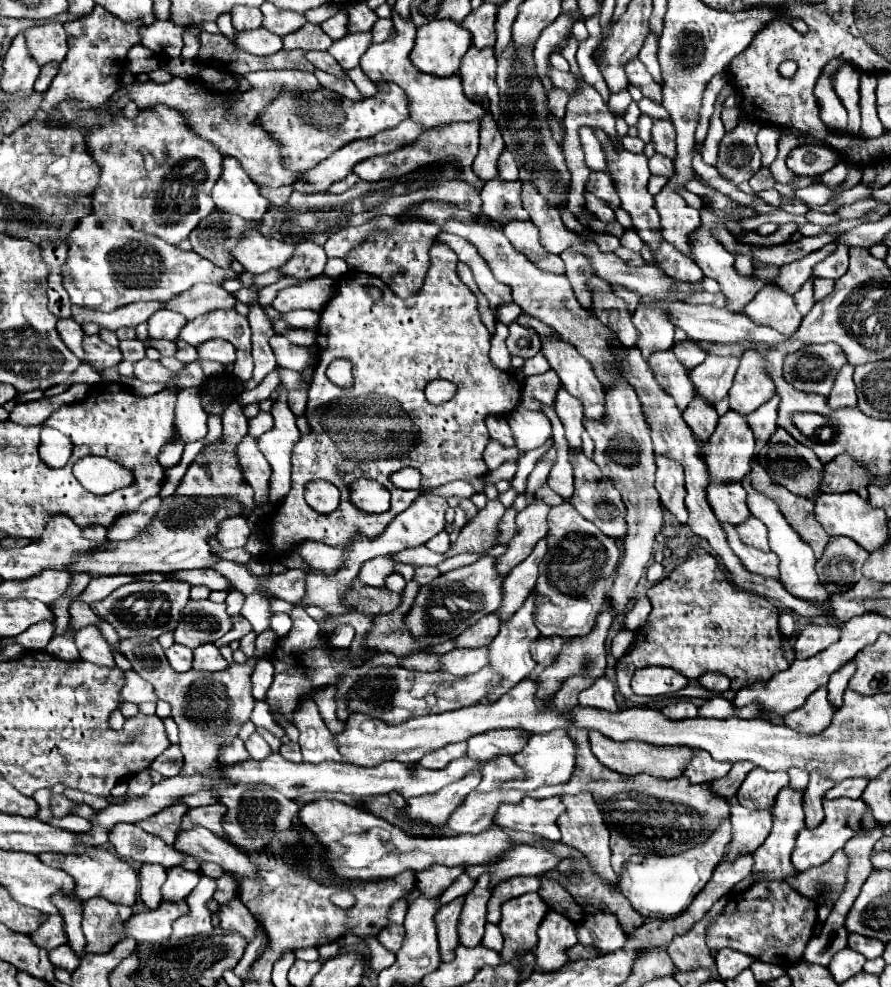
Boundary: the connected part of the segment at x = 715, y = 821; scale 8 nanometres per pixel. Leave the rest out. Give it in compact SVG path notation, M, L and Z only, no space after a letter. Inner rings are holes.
M569 729L569 737L577 745L577 765L575 765L571 781L567 781L563 785L555 785L555 787L541 787L541 789L535 789L535 791L525 793L525 795L541 799L541 793L551 793L551 795L577 795L581 791L593 793L595 803L599 805L599 811L603 813L609 831L623 833L623 835L631 837L635 847L637 847L635 855L645 855L645 857L649 857L649 855L677 855L677 853L687 851L691 847L697 847L699 843L705 843L707 837L713 835L713 831L719 829L719 817L723 817L723 819L729 817L729 801L723 797L715 797L709 783L691 785L687 781L687 777L653 779L647 775L633 775L633 777L619 775L619 773L607 769L605 765L601 765L597 761L597 757L593 757L585 729Z

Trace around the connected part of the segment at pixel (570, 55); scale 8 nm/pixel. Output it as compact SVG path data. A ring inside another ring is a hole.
M571 36L567 45L563 48L563 51L561 51L561 55L567 60L570 65L570 71L577 79L582 78L580 69L576 61L576 52L578 46L579 42L577 42L576 39Z

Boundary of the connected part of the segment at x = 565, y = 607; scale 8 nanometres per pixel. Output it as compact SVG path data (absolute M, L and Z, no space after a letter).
M565 499L553 507L549 517L547 553L539 565L539 579L535 585L535 623L541 635L557 635L563 639L587 635L603 611L605 595L613 583L615 567L619 563L619 543L601 533L591 521L583 519L575 507Z

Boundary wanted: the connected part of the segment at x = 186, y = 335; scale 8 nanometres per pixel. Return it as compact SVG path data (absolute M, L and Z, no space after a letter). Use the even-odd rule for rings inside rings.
M235 309L211 311L203 317L189 321L183 327L183 333L179 335L179 339L187 341L193 347L211 337L221 337L235 345L237 359L233 375L239 377L241 381L249 381L253 375L253 359L251 359L251 329L247 317L239 315Z

